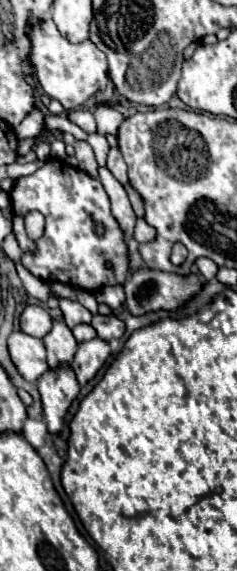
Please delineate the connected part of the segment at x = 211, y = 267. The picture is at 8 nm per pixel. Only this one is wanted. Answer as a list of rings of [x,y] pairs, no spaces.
[[[201,256],[201,258],[195,260],[195,264],[197,264],[197,268],[199,268],[199,272],[201,272],[201,276],[203,276],[205,280],[213,280],[213,278],[215,278],[215,274],[217,274],[217,264],[215,264],[213,260]]]

